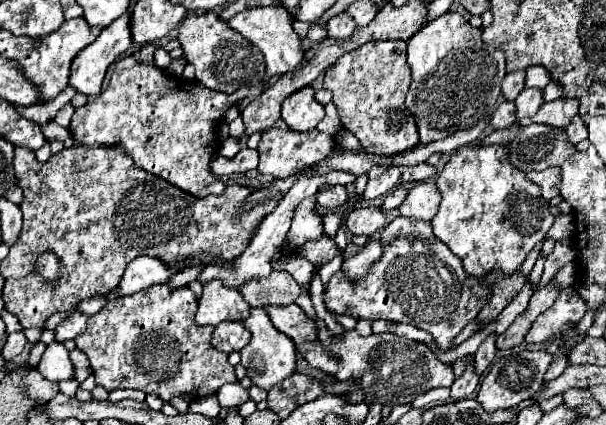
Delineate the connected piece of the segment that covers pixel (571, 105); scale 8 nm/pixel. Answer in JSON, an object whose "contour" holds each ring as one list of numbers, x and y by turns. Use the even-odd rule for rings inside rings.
{"contour":[[557,99,557,101,549,101,543,103,541,109,537,111,537,115,529,117,529,119,521,119,521,125,529,125,529,123,545,123,551,127,561,127,565,129,567,123,571,123,573,115,579,109,579,101,577,99]]}

